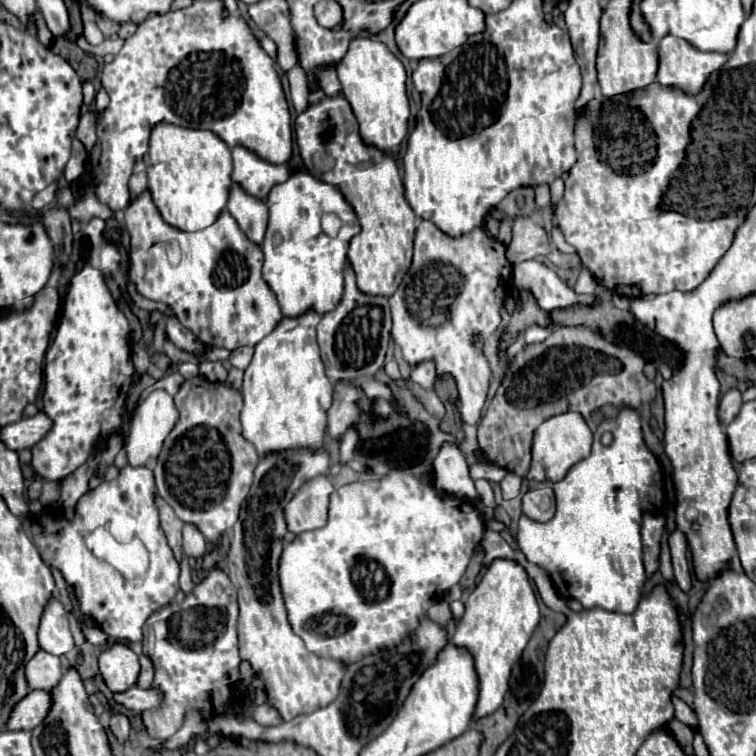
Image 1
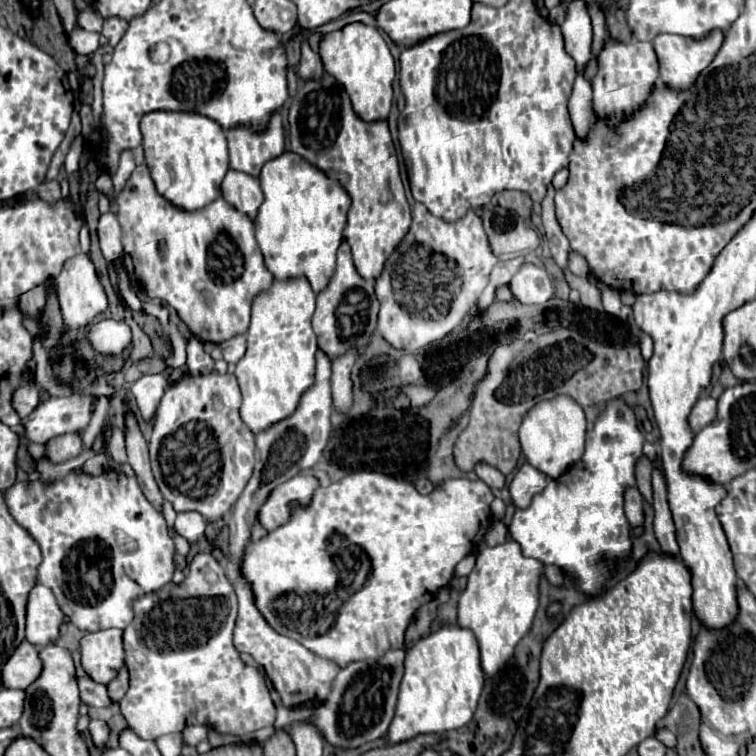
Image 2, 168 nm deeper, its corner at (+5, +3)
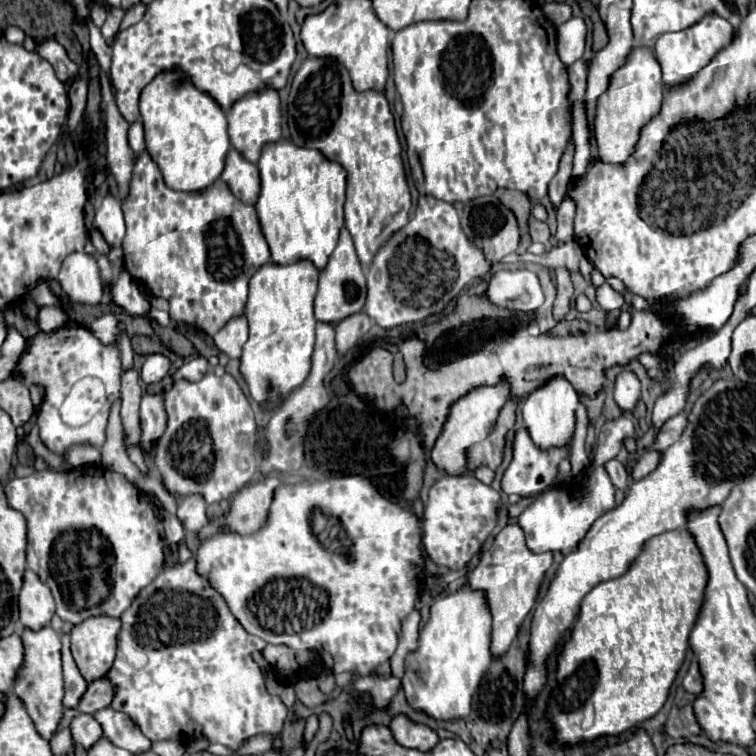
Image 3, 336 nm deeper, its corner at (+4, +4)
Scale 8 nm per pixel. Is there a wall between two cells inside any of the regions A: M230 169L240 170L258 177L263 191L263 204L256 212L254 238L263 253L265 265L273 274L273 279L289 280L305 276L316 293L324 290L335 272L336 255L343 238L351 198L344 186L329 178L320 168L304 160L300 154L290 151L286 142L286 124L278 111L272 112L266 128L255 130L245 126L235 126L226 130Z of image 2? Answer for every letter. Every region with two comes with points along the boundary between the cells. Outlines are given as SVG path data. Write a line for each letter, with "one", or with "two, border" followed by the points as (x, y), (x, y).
A: two, border (286, 147), (279, 155), (269, 159), (262, 166), (258, 176)

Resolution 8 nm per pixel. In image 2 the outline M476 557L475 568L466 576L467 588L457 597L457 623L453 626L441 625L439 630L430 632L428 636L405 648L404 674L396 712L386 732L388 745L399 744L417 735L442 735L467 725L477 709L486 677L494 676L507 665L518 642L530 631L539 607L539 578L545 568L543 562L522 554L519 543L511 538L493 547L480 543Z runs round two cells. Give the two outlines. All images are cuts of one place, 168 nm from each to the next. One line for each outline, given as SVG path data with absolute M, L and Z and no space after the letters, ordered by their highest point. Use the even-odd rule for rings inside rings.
M509 538L498 546L480 543L475 568L467 577L467 588L458 594L457 625L470 628L477 639L481 667L491 677L507 665L515 647L529 633L539 607L539 578L545 565L541 560L522 554L519 543Z
M456 623L453 626L441 625L439 630L430 632L428 636L424 636L405 649L404 674L398 693L396 712L386 732L388 745L399 744L417 735L442 735L467 725L473 719L486 679L481 667L478 642L473 631Z

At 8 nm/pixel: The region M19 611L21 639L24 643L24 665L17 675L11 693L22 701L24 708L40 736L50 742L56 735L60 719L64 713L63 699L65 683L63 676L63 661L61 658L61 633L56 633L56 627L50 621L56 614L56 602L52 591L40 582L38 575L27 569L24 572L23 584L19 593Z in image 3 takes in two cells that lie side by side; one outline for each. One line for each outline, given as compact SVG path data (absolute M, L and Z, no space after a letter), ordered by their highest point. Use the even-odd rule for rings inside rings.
M30 569L24 572L18 599L20 627L35 632L51 626L50 621L56 614L55 599L49 587Z
M54 626L44 627L35 632L30 629L21 629L21 639L25 650L24 665L11 689L11 693L22 701L40 736L49 742L58 731L65 709L63 705L65 683L61 658L61 633L60 631L56 633L54 630L56 630Z

